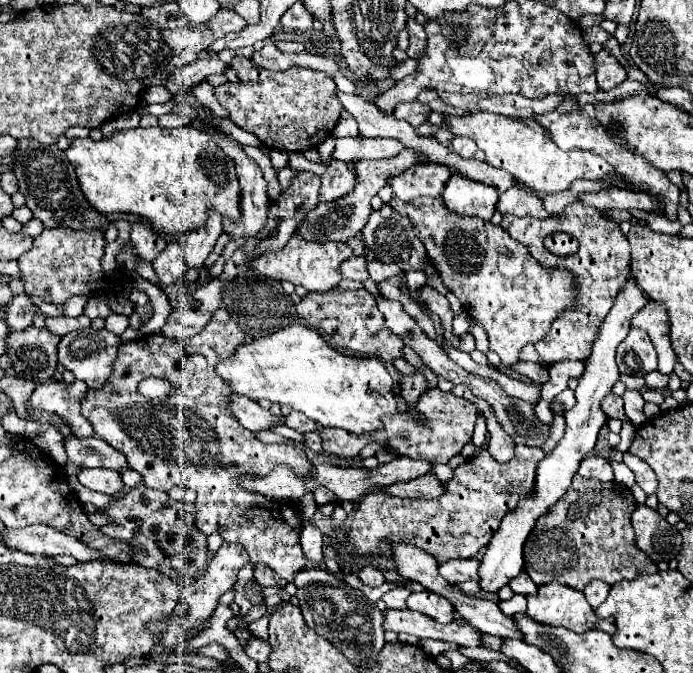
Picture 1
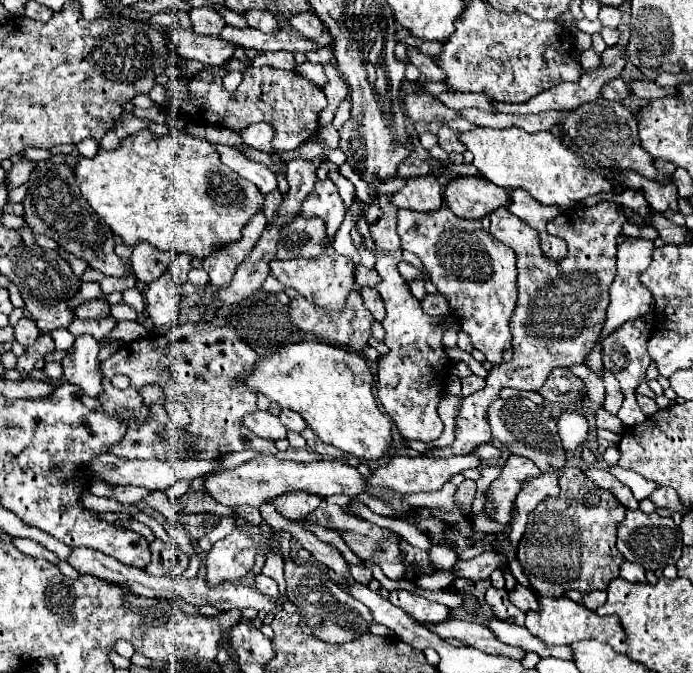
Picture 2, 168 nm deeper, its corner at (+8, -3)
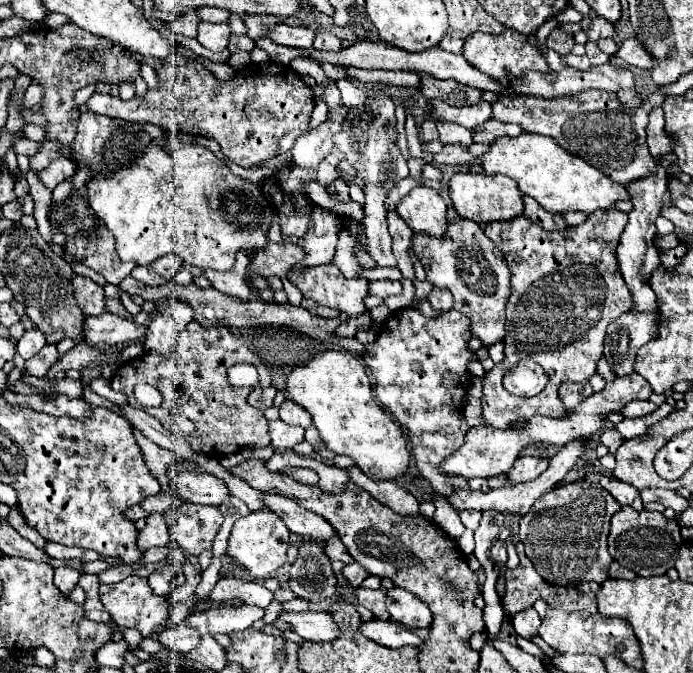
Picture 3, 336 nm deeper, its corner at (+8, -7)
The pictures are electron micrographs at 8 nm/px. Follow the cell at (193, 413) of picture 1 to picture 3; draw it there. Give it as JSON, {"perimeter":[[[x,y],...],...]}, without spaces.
{"perimeter":[[[191,322],[181,332],[181,338],[169,358],[147,352],[141,358],[127,360],[115,370],[109,384],[113,390],[123,392],[129,404],[137,404],[137,400],[133,398],[135,384],[145,382],[155,386],[161,392],[163,402],[159,408],[153,408],[153,416],[163,424],[163,428],[181,434],[173,426],[169,406],[185,408],[185,416],[195,424],[195,430],[183,438],[189,442],[193,452],[223,458],[243,448],[261,448],[271,444],[265,414],[247,402],[247,396],[253,388],[237,388],[227,380],[227,370],[237,362],[255,364],[259,370],[259,386],[271,386],[269,370],[263,366],[259,356],[255,356],[237,336],[233,336],[229,328],[203,328],[197,322]]]}

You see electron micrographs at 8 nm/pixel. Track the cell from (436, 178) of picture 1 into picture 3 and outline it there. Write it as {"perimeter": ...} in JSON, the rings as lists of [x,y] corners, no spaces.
{"perimeter":[[[417,186],[405,200],[397,204],[397,214],[413,228],[431,236],[443,236],[447,228],[447,206],[443,198],[429,186]]]}

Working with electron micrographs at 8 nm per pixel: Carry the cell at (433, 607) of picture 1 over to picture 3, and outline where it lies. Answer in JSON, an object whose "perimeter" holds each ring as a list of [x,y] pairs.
{"perimeter":[[[399,586],[387,592],[387,610],[393,622],[403,624],[407,628],[427,628],[433,622],[429,606]]]}

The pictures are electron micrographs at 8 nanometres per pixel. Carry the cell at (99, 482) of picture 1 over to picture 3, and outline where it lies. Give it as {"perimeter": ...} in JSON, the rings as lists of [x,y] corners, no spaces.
{"perimeter":[[[155,494],[155,496],[147,496],[141,504],[139,504],[145,512],[165,512],[171,506],[171,496],[167,494]]]}

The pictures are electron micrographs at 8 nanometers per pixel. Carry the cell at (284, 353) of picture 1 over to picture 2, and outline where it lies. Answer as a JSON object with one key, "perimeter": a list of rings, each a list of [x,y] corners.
{"perimeter":[[[325,342],[287,344],[269,358],[257,362],[245,384],[263,392],[281,408],[299,412],[317,436],[365,462],[375,462],[391,448],[391,420],[381,412],[373,396],[373,374],[359,352],[333,348]]]}

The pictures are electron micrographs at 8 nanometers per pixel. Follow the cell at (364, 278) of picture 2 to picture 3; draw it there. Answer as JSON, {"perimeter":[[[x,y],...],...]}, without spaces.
{"perimeter":[[[395,280],[369,282],[369,294],[371,296],[379,296],[379,298],[397,296],[397,294],[401,294],[401,282],[395,282]]]}

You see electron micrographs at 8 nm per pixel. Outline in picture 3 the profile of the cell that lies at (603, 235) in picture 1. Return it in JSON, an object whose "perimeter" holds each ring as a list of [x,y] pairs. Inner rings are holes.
{"perimeter":[[[609,208],[609,210],[591,212],[583,224],[569,226],[561,232],[545,232],[543,228],[537,228],[537,224],[533,224],[525,216],[487,224],[485,234],[497,244],[497,248],[509,260],[509,268],[513,276],[511,276],[511,296],[507,302],[505,340],[503,340],[505,360],[483,376],[481,418],[485,426],[505,430],[509,428],[509,422],[517,418],[531,418],[535,414],[561,416],[565,408],[557,398],[557,386],[563,380],[581,382],[595,374],[597,362],[603,356],[603,340],[605,340],[607,326],[613,320],[617,320],[621,314],[629,312],[629,304],[633,304],[629,300],[629,290],[625,288],[625,282],[621,280],[621,272],[617,268],[617,256],[615,256],[615,248],[619,244],[619,236],[625,228],[625,222],[627,222],[625,212]],[[525,358],[533,358],[549,374],[549,384],[535,398],[513,396],[503,388],[503,376],[507,372],[507,366],[515,366],[517,362]]]}

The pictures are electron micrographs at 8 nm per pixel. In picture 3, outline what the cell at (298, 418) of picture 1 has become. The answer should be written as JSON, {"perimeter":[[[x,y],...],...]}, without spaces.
{"perimeter":[[[285,400],[285,402],[283,402],[283,406],[279,408],[279,414],[281,414],[281,420],[283,420],[285,424],[301,426],[301,428],[305,428],[305,430],[311,426],[309,414],[307,414],[301,406],[293,404],[291,400]]]}

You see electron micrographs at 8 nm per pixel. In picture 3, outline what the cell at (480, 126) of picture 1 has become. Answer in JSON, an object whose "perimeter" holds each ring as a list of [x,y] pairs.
{"perimeter":[[[519,134],[519,136],[499,136],[495,138],[489,148],[481,156],[481,166],[485,174],[503,174],[517,182],[519,190],[527,196],[533,196],[547,212],[565,214],[569,210],[607,210],[617,200],[627,200],[627,188],[615,184],[599,172],[597,168],[589,166],[583,158],[573,156],[553,138],[541,134]]]}

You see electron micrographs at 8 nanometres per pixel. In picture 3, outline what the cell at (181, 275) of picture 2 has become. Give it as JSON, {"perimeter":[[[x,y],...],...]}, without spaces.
{"perimeter":[[[167,300],[167,304],[163,304],[159,310],[163,308],[167,308],[167,314],[173,318],[179,332],[193,320],[193,310],[183,300]]]}

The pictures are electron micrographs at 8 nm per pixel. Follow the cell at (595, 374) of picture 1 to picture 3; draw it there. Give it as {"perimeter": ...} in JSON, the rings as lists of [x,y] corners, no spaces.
{"perimeter":[[[661,168],[661,172],[657,172],[657,176],[637,180],[637,184],[629,184],[629,188],[627,188],[631,202],[633,202],[633,210],[629,212],[629,222],[623,230],[619,246],[617,246],[617,260],[619,260],[619,270],[623,274],[623,280],[633,298],[633,308],[631,308],[633,312],[657,312],[657,298],[649,286],[649,276],[651,276],[653,268],[657,268],[657,264],[661,264],[659,250],[653,246],[653,238],[657,234],[655,218],[659,216],[665,190],[667,190],[665,168]]]}

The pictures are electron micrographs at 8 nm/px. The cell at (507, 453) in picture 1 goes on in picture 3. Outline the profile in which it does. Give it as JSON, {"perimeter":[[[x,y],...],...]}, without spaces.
{"perimeter":[[[463,510],[463,512],[459,514],[459,518],[461,518],[461,522],[465,524],[465,528],[477,530],[479,520],[481,520],[481,512],[475,512],[475,510]]]}

